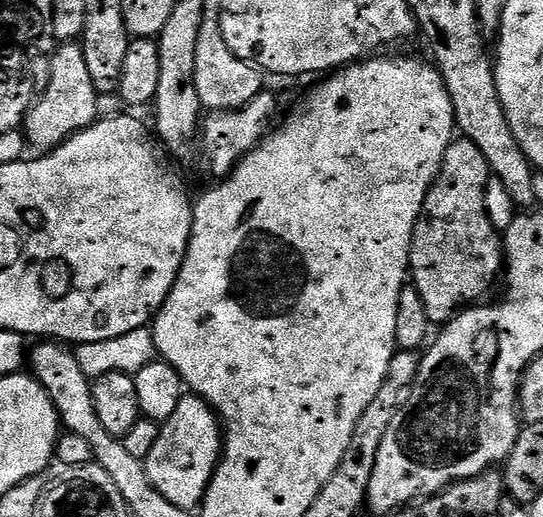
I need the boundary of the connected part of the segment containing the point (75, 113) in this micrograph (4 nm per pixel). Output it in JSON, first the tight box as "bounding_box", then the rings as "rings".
{"bounding_box":[23,45,99,152],"rings":[[[58,45],[52,51],[51,57],[53,63],[49,66],[49,83],[30,106],[23,123],[23,131],[29,137],[30,144],[38,146],[38,151],[41,152],[53,150],[72,134],[86,130],[99,118],[97,89],[91,84],[91,76],[87,76],[87,60],[83,60],[80,45]]]}

